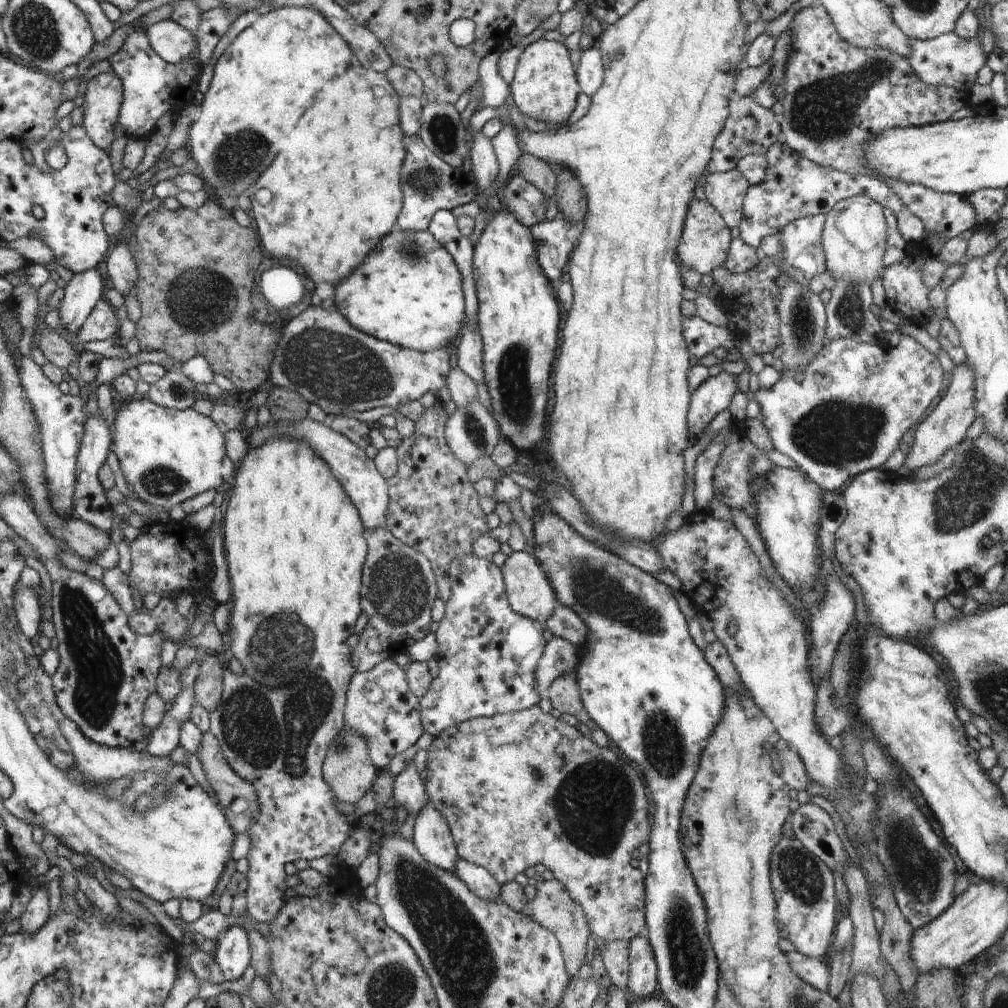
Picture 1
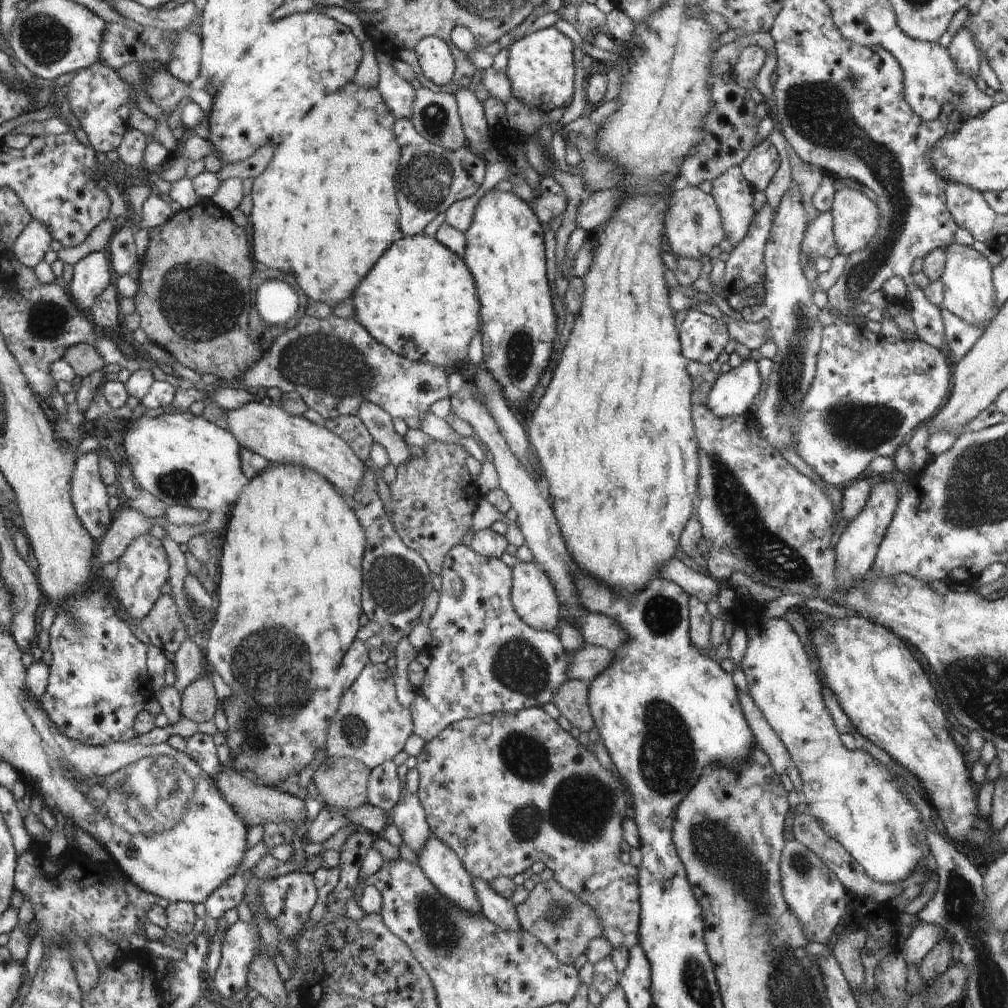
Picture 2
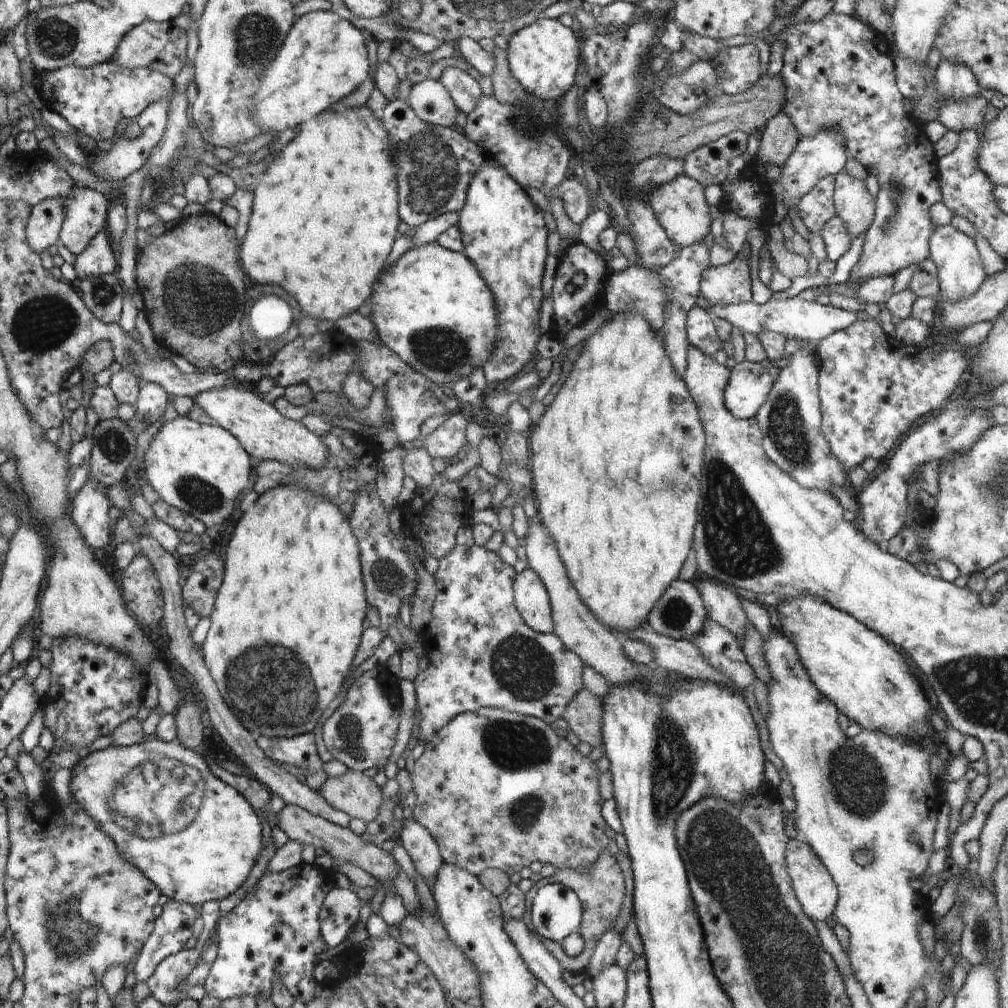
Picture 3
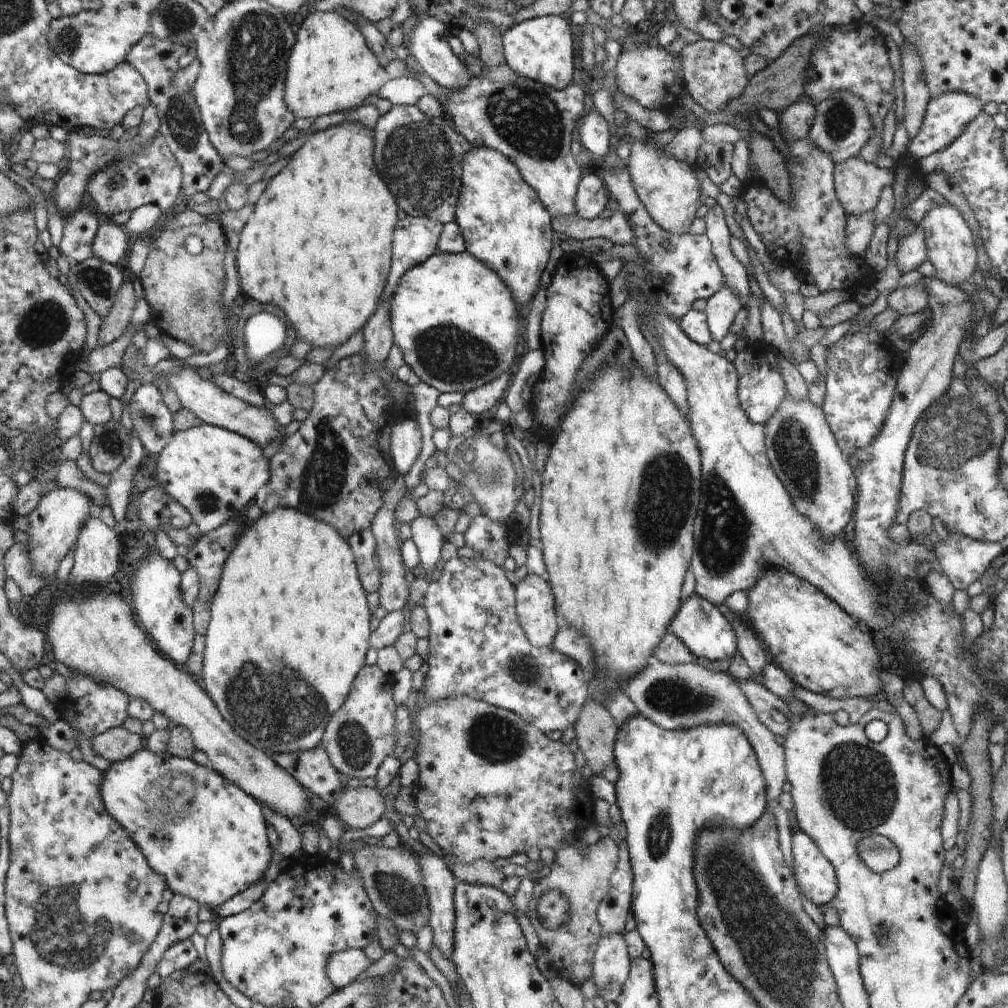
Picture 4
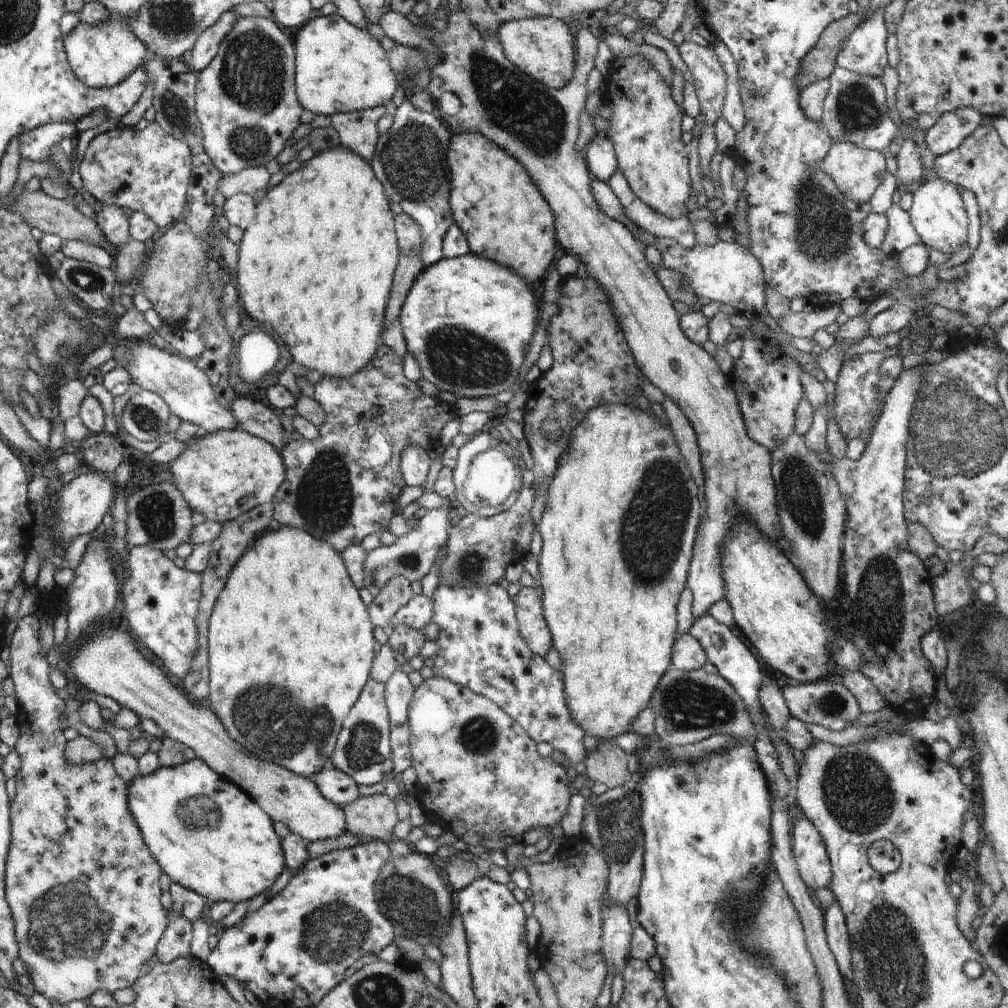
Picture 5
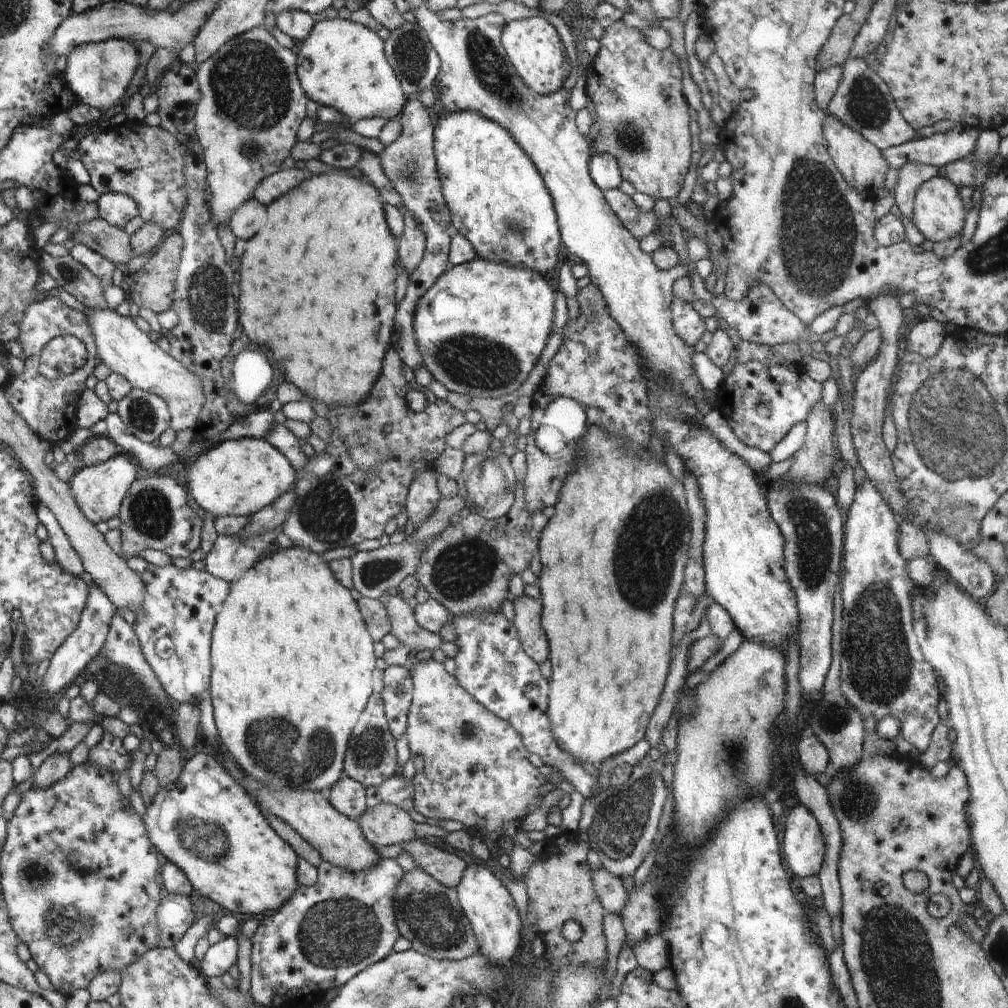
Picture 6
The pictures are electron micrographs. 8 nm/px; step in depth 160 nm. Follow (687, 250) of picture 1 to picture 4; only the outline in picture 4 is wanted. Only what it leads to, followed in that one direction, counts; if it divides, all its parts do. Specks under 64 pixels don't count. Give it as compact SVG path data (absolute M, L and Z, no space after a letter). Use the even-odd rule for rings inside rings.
M626 136L626 142L630 143L630 155L626 159L629 173L636 194L652 220L668 232L677 235L688 233L688 228L696 218L696 212L701 206L700 201L703 199L700 183L692 167L665 155L661 148L643 144L634 137Z

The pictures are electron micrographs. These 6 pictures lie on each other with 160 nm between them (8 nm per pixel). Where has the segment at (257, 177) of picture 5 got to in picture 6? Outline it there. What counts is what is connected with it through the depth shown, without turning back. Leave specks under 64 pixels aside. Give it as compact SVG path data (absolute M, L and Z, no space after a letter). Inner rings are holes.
M287 169L278 171L263 178L257 185L253 197L268 206L275 198L287 193L291 188L300 184L300 181L312 175L308 169Z

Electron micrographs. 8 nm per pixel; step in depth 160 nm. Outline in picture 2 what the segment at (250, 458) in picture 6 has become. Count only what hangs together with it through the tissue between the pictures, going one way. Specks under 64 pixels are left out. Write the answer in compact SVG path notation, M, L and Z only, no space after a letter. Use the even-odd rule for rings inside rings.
M189 410L183 413L165 413L156 417L142 415L137 420L128 421L124 428L123 445L137 488L146 490L168 507L180 505L191 509L208 510L211 513L220 510L225 504L233 506L243 486L249 481L241 467L239 457L241 446L235 436L205 418L190 413Z

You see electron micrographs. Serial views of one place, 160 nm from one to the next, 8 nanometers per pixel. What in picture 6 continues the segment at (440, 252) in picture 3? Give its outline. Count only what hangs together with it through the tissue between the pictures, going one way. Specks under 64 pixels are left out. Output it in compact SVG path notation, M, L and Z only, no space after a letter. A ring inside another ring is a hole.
M480 257L445 270L419 298L414 311L414 338L423 365L433 380L453 393L485 399L512 394L524 384L548 342L556 293L544 275Z

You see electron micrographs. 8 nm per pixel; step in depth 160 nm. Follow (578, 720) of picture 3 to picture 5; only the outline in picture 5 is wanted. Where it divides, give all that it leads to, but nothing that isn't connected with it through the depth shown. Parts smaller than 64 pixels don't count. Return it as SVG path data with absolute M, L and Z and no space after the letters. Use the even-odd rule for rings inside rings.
M615 738L599 740L594 751L585 754L585 772L596 783L604 783L609 789L622 786L630 779L628 761L630 754L616 745Z

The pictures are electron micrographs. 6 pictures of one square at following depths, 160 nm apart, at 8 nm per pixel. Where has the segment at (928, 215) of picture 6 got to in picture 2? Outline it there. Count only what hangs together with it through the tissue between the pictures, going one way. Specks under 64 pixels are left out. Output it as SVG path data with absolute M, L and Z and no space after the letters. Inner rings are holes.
M954 242L944 248L947 261L940 280L943 282L943 309L960 320L963 326L989 325L998 312L995 286L993 283L993 266L971 246Z

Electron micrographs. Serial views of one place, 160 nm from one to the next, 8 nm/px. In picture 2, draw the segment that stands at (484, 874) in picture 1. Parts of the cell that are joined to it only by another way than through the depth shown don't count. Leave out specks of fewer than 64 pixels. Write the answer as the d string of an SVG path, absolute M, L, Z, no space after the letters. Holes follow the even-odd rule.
M472 877L471 879L481 906L481 913L486 918L507 931L522 929L513 902L503 899L490 886L489 881L480 877Z

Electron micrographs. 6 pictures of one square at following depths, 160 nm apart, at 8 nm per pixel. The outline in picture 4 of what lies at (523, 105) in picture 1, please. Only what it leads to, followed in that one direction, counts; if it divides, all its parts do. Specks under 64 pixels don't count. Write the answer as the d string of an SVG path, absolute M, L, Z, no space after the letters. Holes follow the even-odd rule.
M556 15L536 17L511 26L503 34L506 64L520 76L562 90L572 84L574 74L574 40L570 23Z

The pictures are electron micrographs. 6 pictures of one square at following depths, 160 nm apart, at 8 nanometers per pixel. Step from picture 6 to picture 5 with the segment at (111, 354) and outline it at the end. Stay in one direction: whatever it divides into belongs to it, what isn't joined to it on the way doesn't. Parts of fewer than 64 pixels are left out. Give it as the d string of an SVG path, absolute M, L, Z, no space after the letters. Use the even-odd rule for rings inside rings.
M141 339L125 340L122 345L129 347L132 352L128 372L133 382L139 384L144 390L158 394L169 406L170 412L178 416L181 421L197 424L208 433L239 428L238 419L233 411L218 402L206 373L202 372L190 358L170 354L159 349L152 342L146 343Z

